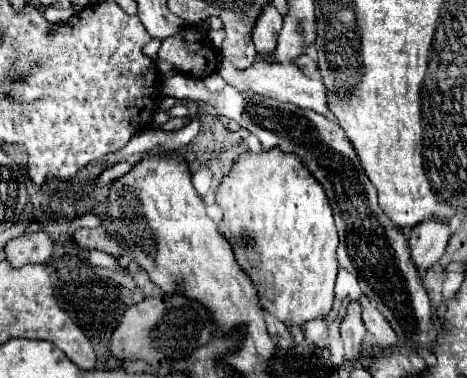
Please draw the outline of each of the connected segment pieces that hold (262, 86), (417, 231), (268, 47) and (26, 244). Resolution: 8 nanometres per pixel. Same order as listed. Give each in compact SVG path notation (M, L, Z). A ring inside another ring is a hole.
M221 58L219 66L217 66L217 74L221 74L225 78L225 82L229 82L231 86L235 86L237 90L253 90L253 92L257 92L261 96L269 96L269 98L279 100L279 102L295 104L295 106L305 108L305 110L315 110L317 114L323 114L323 116L329 114L323 82L319 78L313 80L313 78L305 76L301 72L301 68L295 66L293 62L287 62L287 64L281 64L281 62L275 62L275 64L255 62L247 70L237 70L229 60Z
M427 220L411 228L409 246L411 258L419 268L433 266L445 252L445 246L451 236L451 226L439 220Z
M269 2L259 12L259 18L257 18L255 28L253 28L253 44L255 44L255 50L259 54L267 54L275 48L281 26L283 26L283 16L273 6L273 2Z
M33 232L23 234L7 242L5 252L11 266L23 266L23 264L43 264L53 256L55 242L47 232Z

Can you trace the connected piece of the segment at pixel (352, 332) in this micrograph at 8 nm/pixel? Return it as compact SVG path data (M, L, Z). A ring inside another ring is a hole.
M353 300L347 304L347 314L345 314L339 330L341 330L343 344L345 344L345 358L353 360L355 354L359 352L361 340L367 336L363 322L359 322L359 300Z

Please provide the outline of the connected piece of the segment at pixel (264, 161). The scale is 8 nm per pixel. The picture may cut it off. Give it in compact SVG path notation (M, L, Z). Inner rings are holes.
M279 148L263 150L259 154L243 152L233 160L229 174L221 178L215 198L223 210L219 232L233 246L239 266L251 276L259 292L259 304L287 328L327 316L333 304L333 288L339 268L335 256L339 238L327 194L323 186L315 182L315 176L307 170L303 160L297 154L281 154Z

